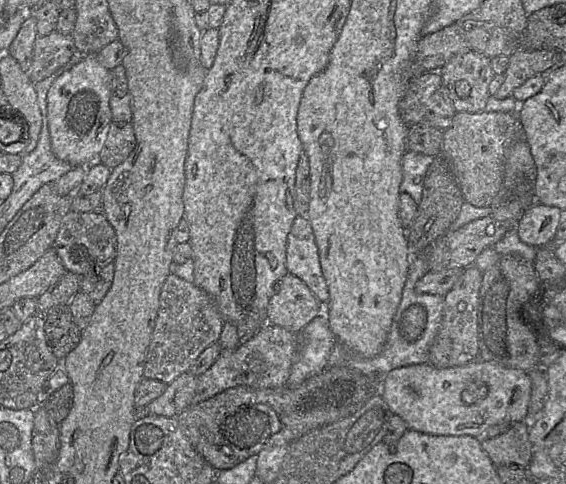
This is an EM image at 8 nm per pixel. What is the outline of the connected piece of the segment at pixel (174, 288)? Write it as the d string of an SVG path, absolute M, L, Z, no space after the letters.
M170 273L164 282L152 338L147 350L144 378L170 384L189 371L193 362L211 344L218 342L224 319L212 299L194 283Z

